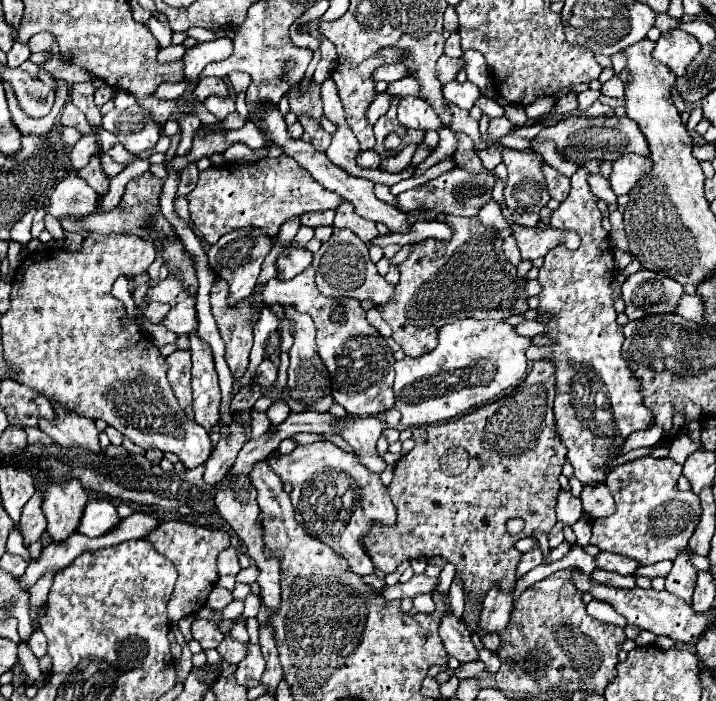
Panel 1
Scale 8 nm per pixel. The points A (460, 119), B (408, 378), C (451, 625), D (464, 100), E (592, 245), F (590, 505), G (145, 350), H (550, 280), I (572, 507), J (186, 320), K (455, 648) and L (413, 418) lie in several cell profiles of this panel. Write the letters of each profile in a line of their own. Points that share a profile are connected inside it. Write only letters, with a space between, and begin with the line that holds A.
A
B L
C K
D
E H
F
G
I
J

